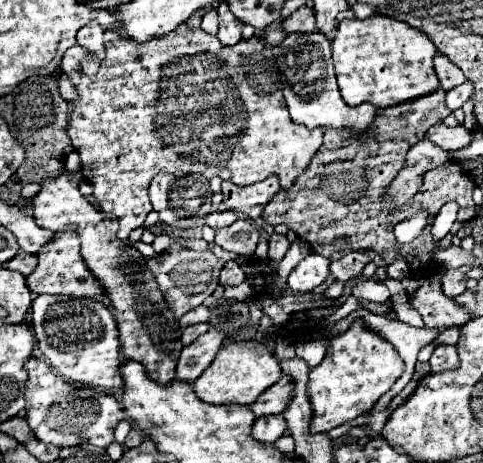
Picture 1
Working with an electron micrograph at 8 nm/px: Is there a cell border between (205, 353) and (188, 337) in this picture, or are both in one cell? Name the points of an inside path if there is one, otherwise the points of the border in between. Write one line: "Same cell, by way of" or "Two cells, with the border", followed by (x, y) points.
Two cells, with the border (184, 346), (190, 345), (212, 328)

